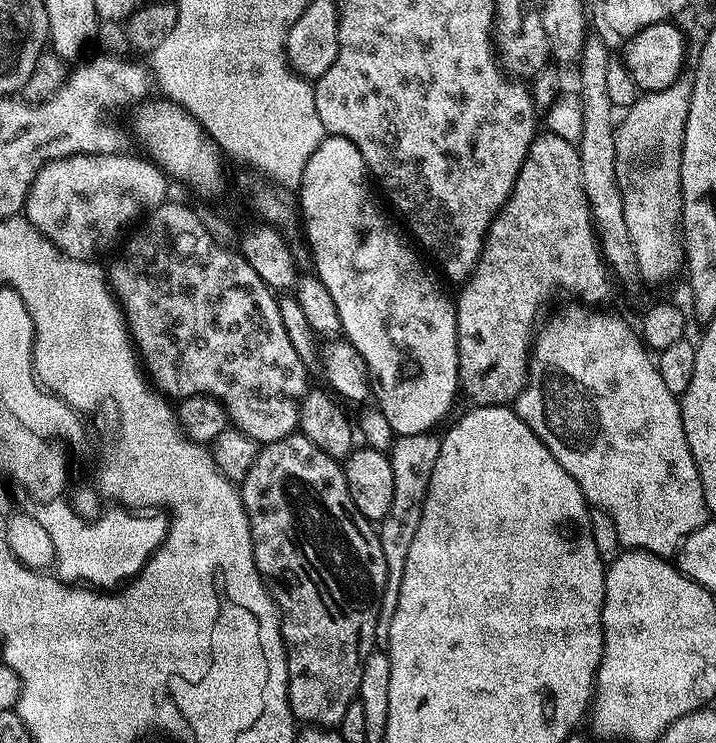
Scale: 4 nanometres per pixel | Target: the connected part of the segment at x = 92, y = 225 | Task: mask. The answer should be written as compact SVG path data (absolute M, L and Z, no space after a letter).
M78 155L67 156L62 160L52 160L32 180L32 188L24 203L23 215L53 246L62 250L70 258L95 261L100 258L96 256L110 251L112 247L115 249L125 239L129 231L128 223L132 219L136 219L136 222L143 221L149 212L158 210L169 199L169 177L157 168L151 159L138 160L128 155Z

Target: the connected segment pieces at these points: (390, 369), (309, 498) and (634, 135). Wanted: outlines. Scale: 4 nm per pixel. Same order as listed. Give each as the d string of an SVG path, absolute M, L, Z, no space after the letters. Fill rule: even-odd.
M325 135L324 141L310 154L310 162L306 162L306 170L302 174L302 182L298 189L298 212L302 217L302 228L308 235L308 244L312 247L312 260L316 263L315 275L330 290L330 298L334 298L334 306L338 306L338 318L342 318L344 327L343 335L349 344L352 344L358 354L366 362L372 377L372 396L378 405L380 412L386 414L386 422L390 422L393 433L397 437L404 435L422 435L429 430L435 429L435 424L448 412L456 392L458 396L458 385L460 382L460 367L458 366L458 346L456 345L456 305L453 297L447 296L442 289L436 285L436 280L424 269L424 264L412 253L413 245L404 244L404 240L392 229L390 221L384 217L384 212L372 201L372 188L370 173L362 154L350 142L341 136Z
M293 434L273 444L263 445L258 458L254 458L254 466L250 466L250 474L246 474L246 478L239 485L239 490L252 531L254 562L272 597L276 599L276 607L280 609L280 629L284 635L284 647L288 649L288 701L292 711L297 721L308 726L339 725L342 714L346 714L346 706L350 706L350 702L357 699L359 683L362 682L363 664L375 649L375 626L378 623L380 603L387 584L387 566L377 529L373 521L358 514L358 506L354 506L354 498L350 498L343 467L334 458L318 450L318 446L314 446L314 442L310 442L303 434Z
M683 72L666 90L641 93L615 125L615 162L620 192L624 196L623 218L634 242L640 277L646 282L668 277L676 268L676 260L678 264L672 224L675 226L680 217L682 146L693 86L694 74ZM648 154L654 154L656 163L642 167L631 165Z

